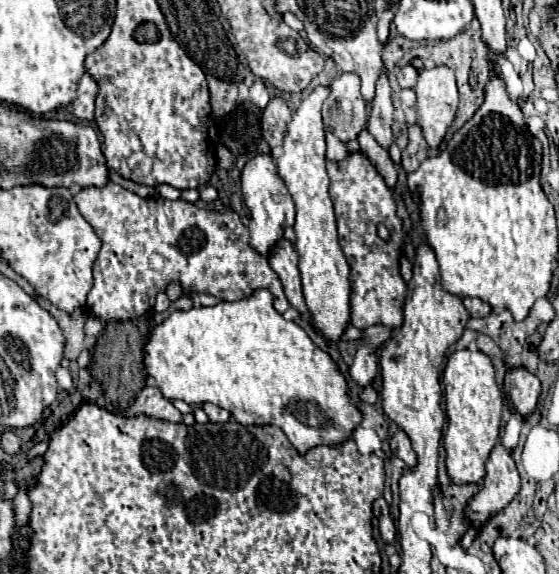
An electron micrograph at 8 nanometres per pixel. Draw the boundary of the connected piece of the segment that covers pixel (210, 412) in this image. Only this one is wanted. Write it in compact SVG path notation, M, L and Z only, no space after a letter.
M205 403L203 405L203 411L207 413L209 421L219 421L219 423L229 421L229 411L225 411L225 409L221 409L221 407L213 405L213 403Z

